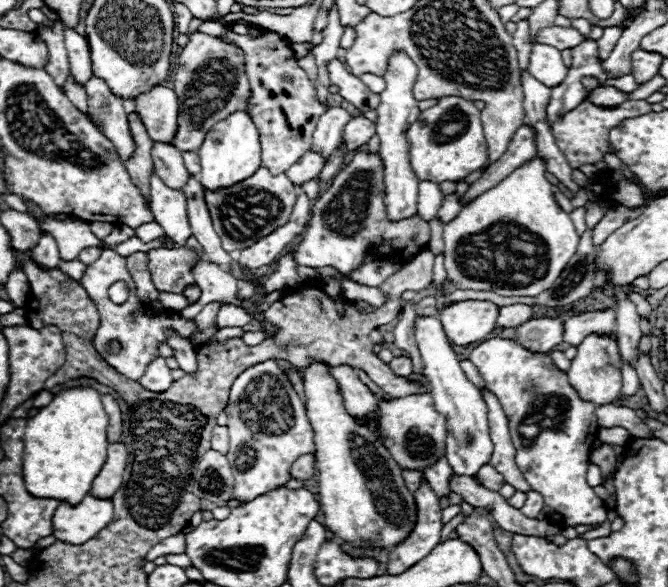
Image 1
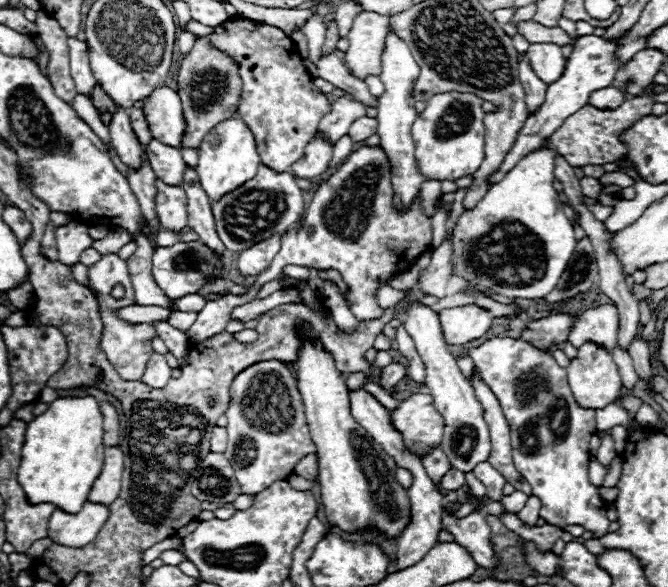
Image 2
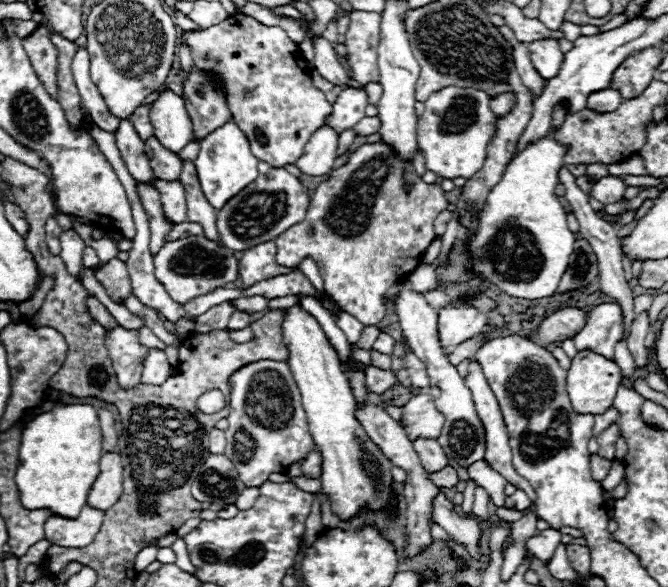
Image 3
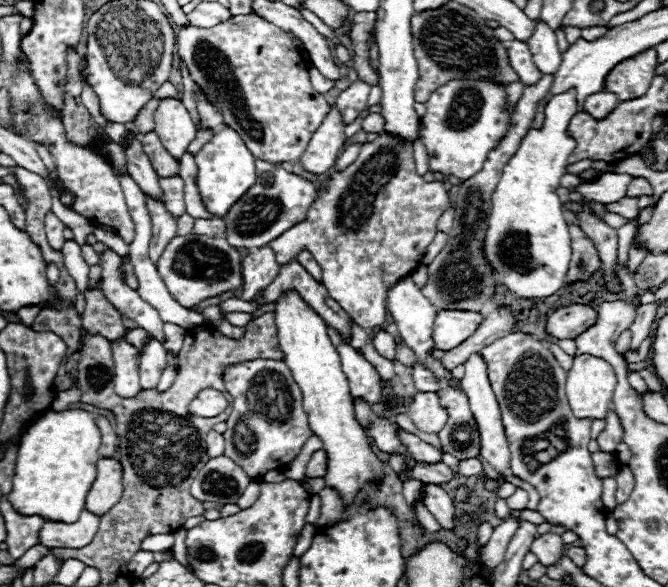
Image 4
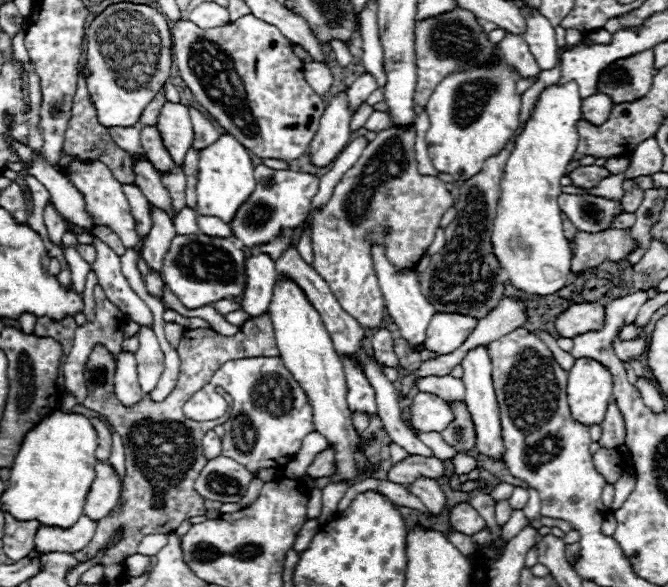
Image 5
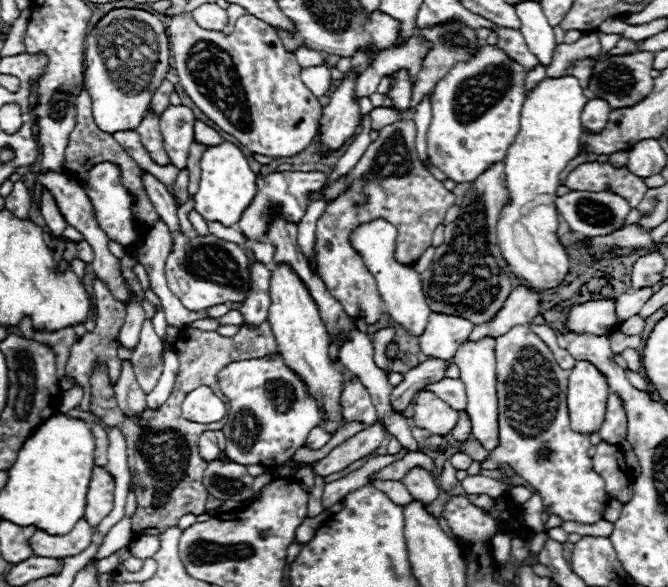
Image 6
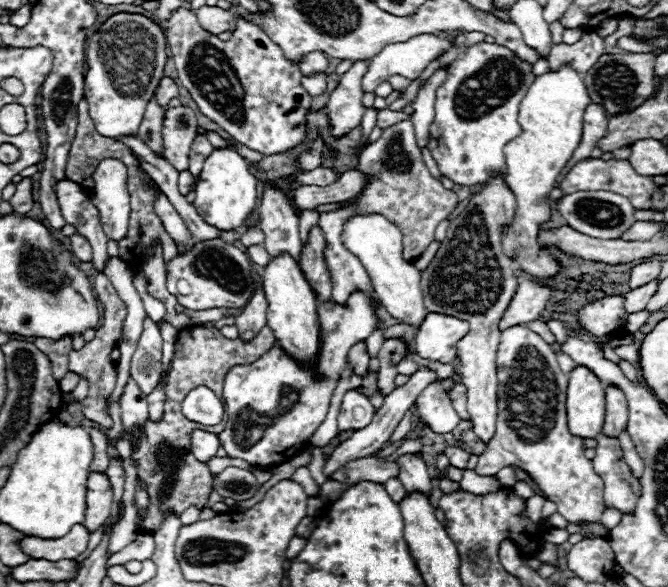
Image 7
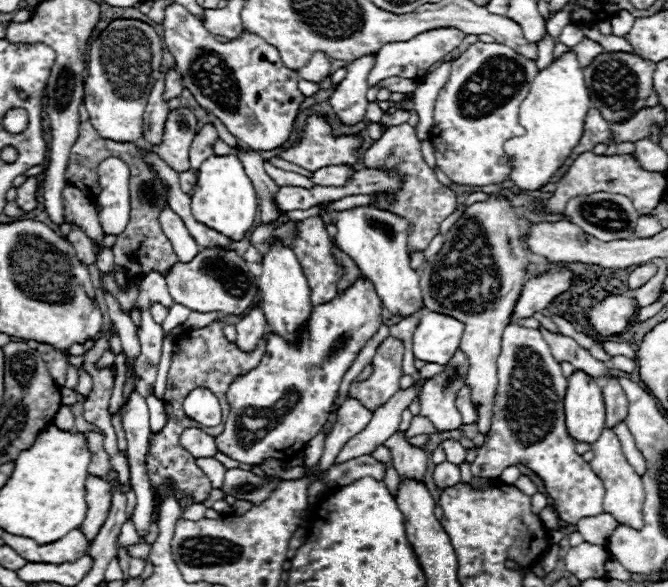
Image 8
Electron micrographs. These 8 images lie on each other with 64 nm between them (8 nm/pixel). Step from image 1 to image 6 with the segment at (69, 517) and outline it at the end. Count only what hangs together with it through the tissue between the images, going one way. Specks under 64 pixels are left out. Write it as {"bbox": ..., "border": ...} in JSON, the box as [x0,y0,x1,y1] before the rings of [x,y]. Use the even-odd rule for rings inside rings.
{"bbox":[30,520,94,558],"border":[[[82,520],[76,522],[76,526],[64,536],[52,536],[44,534],[44,530],[36,530],[34,536],[30,538],[30,546],[34,550],[34,556],[46,556],[46,558],[76,556],[90,546],[92,534],[94,528],[86,520]]]}

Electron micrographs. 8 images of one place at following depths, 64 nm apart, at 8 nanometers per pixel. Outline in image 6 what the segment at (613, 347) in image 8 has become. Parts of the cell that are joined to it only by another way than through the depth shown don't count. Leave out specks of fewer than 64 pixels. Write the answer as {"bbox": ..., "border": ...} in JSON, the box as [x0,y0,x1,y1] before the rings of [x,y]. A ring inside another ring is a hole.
{"bbox":[624,350,642,372],"border":[[[624,350],[624,358],[632,372],[642,372],[642,354],[638,350]]]}

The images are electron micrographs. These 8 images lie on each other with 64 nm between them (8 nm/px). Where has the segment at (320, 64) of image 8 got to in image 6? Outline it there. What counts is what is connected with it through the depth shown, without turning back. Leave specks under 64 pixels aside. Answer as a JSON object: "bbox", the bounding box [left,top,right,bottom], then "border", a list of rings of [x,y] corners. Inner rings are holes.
{"bbox":[296,48,324,68],"border":[[[298,48],[296,52],[296,58],[300,62],[302,68],[308,68],[308,66],[318,66],[318,64],[324,64],[324,58],[316,52],[316,50],[308,50],[308,48]]]}

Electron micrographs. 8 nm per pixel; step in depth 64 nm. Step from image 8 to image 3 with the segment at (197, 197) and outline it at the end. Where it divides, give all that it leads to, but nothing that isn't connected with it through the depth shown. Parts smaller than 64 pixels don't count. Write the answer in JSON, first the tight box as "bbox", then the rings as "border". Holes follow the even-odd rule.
{"bbox":[194,122,258,210],"border":[[[234,122],[222,124],[200,142],[200,154],[194,164],[198,170],[200,188],[216,210],[222,208],[234,194],[244,190],[258,176],[258,158],[252,154],[246,134]]]}

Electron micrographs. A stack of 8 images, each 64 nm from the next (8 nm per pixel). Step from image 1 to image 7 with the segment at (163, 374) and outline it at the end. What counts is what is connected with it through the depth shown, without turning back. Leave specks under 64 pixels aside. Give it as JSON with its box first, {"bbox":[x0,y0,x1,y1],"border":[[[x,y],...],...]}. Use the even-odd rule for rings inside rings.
{"bbox":[130,318,162,394],"border":[[[144,318],[144,332],[130,360],[130,376],[144,394],[150,394],[162,374],[162,336],[154,320]]]}

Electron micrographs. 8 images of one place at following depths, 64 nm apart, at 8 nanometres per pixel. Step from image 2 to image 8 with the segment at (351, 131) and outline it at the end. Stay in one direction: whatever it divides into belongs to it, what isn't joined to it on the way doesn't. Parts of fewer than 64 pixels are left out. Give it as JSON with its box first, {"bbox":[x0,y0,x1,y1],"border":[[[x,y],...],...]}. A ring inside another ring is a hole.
{"bbox":[380,110,410,126],"border":[[[398,110],[398,112],[392,112],[392,114],[384,112],[380,124],[384,124],[384,126],[396,126],[400,122],[408,122],[408,118],[410,118],[410,112],[408,110]]]}

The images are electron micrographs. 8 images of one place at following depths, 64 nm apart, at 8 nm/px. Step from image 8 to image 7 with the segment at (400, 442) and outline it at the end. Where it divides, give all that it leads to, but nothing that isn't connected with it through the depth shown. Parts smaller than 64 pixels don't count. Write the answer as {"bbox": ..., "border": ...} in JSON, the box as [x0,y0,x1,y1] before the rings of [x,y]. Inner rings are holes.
{"bbox":[398,454,432,496],"border":[[[406,454],[398,460],[398,464],[400,464],[398,478],[408,492],[420,492],[424,496],[432,494],[432,480],[420,454]]]}

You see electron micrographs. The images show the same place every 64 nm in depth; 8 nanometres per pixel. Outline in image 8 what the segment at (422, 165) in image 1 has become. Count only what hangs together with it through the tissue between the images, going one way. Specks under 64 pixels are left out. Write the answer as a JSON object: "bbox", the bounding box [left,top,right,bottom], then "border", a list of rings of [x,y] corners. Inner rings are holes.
{"bbox":[430,42,538,186],"border":[[[476,42],[472,44],[460,58],[452,62],[450,78],[438,94],[436,108],[434,108],[434,124],[430,130],[430,142],[434,148],[438,168],[456,184],[464,186],[486,186],[504,182],[510,174],[510,162],[504,154],[504,142],[512,136],[522,136],[524,128],[518,122],[518,106],[526,98],[530,90],[530,82],[538,74],[536,62],[520,56],[512,48],[492,42]]]}

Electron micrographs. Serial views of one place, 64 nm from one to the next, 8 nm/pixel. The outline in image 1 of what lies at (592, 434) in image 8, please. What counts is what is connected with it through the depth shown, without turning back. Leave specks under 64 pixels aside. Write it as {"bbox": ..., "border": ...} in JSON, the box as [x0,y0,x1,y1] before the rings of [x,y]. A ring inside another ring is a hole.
{"bbox":[566,334,622,406],"border":[[[590,334],[578,346],[578,354],[572,360],[572,366],[566,374],[572,380],[572,386],[578,390],[580,398],[590,400],[596,406],[604,406],[604,404],[610,404],[610,402],[614,402],[622,396],[620,394],[620,388],[622,388],[620,368],[622,368],[622,358],[620,358],[620,352],[618,352],[616,336],[614,334],[610,334],[610,336]]]}

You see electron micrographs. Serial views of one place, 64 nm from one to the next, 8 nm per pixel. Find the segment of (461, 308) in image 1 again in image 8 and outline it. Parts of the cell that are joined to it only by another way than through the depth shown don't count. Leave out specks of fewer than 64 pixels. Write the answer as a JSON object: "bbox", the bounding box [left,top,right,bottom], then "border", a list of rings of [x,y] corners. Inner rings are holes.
{"bbox":[414,312,464,364],"border":[[[426,312],[414,332],[414,356],[424,362],[448,364],[456,354],[464,324],[452,316]]]}

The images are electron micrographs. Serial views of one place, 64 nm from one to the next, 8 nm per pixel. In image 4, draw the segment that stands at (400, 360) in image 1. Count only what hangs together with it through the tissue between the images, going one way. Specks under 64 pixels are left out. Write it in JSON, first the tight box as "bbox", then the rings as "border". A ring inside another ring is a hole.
{"bbox":[328,326,382,402],"border":[[[328,326],[328,336],[332,338],[332,344],[342,358],[342,370],[348,378],[352,398],[360,396],[368,402],[376,402],[382,396],[382,376],[378,374],[378,370],[370,362],[366,362],[366,358],[356,354],[356,350],[342,340],[338,330],[332,330]]]}

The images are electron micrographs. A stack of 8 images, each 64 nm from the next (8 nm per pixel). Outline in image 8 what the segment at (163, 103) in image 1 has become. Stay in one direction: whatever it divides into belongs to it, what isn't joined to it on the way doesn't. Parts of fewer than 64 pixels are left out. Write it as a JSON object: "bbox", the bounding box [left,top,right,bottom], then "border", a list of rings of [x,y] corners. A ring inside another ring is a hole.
{"bbox":[152,108,196,172],"border":[[[188,108],[170,110],[164,126],[164,138],[160,146],[152,146],[152,150],[168,162],[176,172],[190,170],[188,150],[196,136],[196,116]]]}

